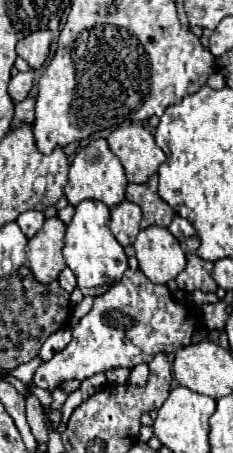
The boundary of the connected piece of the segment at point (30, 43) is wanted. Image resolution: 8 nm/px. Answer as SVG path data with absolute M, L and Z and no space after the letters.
M51 30L33 32L33 34L25 36L23 40L19 40L19 44L17 44L17 54L19 54L23 60L27 60L31 68L39 70L39 68L45 64L45 60L47 60L51 40L53 40Z

